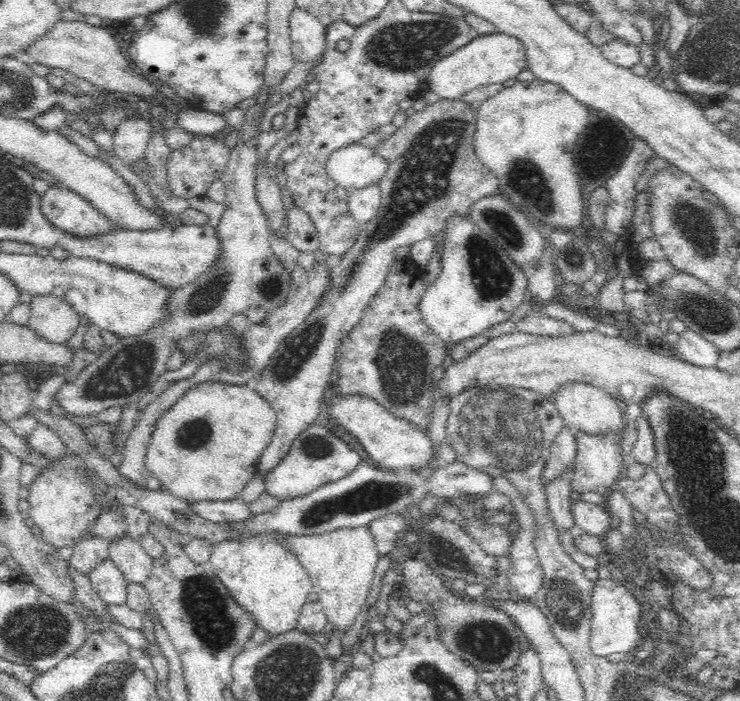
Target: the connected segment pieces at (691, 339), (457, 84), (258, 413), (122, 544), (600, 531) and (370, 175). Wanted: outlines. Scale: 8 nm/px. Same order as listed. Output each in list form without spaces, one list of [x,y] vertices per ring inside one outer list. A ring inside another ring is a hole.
[[[686,330],[680,335],[675,348],[680,352],[682,360],[699,367],[714,368],[719,360],[721,351],[700,334],[692,330]]]
[[[494,32],[479,35],[466,46],[435,62],[428,73],[426,88],[437,94],[439,100],[460,100],[462,96],[480,89],[480,86],[503,84],[526,69],[528,65],[523,44],[508,34]]]
[[[202,382],[202,384],[187,390],[186,394],[183,394],[182,398],[179,398],[174,406],[166,410],[166,413],[162,414],[162,417],[158,420],[146,450],[146,468],[160,481],[163,490],[170,491],[175,497],[187,500],[190,505],[200,501],[229,501],[236,499],[238,494],[245,492],[244,486],[256,474],[256,466],[264,449],[273,437],[276,424],[275,411],[270,407],[270,403],[266,402],[266,399],[262,398],[255,389],[248,387],[246,384],[236,386],[226,382]]]
[[[126,532],[119,534],[111,540],[108,549],[109,558],[119,567],[127,582],[143,585],[146,579],[150,578],[153,570],[154,560],[142,549],[139,539],[131,538]]]
[[[581,497],[572,499],[572,515],[574,524],[580,526],[584,533],[601,538],[606,536],[613,523],[616,524],[615,517],[602,504],[592,504],[584,502]]]
[[[356,143],[330,154],[325,170],[342,189],[360,190],[381,182],[388,172],[388,161],[374,148]]]

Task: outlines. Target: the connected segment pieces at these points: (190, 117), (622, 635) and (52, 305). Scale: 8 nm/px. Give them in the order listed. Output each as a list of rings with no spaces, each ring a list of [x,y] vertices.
[[[194,109],[183,110],[177,118],[178,128],[195,136],[219,136],[229,130],[221,114]]]
[[[598,579],[594,582],[590,608],[592,618],[590,618],[589,647],[596,656],[606,658],[610,654],[634,653],[641,647],[644,638],[639,631],[641,606],[639,600],[632,594],[629,584],[622,585],[612,579]]]
[[[48,295],[38,296],[29,306],[30,329],[42,340],[66,345],[79,339],[85,323],[64,300]]]

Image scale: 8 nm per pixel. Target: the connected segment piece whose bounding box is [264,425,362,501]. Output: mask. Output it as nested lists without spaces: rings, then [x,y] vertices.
[[[310,426],[310,429],[296,437],[285,457],[265,474],[265,491],[270,496],[286,499],[298,498],[310,494],[310,491],[320,488],[326,483],[333,483],[351,474],[361,464],[362,458],[350,450],[346,442],[332,436],[327,426]]]

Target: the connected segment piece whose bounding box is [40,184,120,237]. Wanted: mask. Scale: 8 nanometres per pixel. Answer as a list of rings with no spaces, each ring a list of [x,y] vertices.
[[[54,184],[41,196],[40,208],[50,223],[76,237],[95,237],[120,229],[79,194]]]

